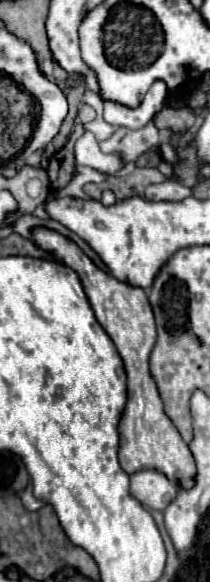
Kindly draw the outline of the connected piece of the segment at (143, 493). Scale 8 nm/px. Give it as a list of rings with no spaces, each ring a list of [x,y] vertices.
[[[138,471],[130,477],[132,495],[148,509],[164,511],[176,499],[176,485],[158,471]]]

